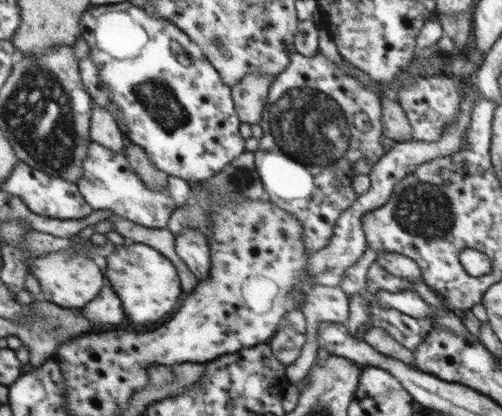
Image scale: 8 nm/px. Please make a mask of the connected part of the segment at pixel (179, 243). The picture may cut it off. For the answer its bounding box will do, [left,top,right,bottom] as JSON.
[174,229,210,279]

